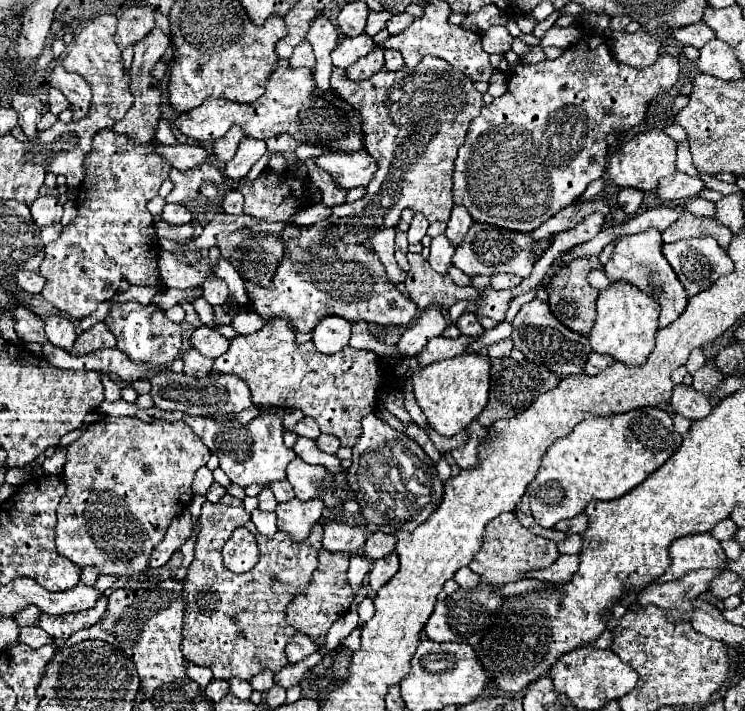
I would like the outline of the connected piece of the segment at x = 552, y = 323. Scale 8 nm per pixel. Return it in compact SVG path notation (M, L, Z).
M534 298L532 302L524 304L518 310L516 318L512 320L512 328L514 328L514 332L510 338L514 342L514 348L524 352L524 356L528 360L550 366L550 370L554 370L554 372L558 370L556 374L562 378L582 372L582 362L586 362L586 354L590 354L588 338L582 334L574 334L566 326L562 326L554 318L554 314L550 314L550 308L546 306L546 302Z

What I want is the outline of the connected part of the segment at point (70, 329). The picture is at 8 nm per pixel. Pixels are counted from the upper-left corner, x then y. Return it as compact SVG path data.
M50 316L50 318L46 318L46 336L54 346L70 352L78 334L68 318Z

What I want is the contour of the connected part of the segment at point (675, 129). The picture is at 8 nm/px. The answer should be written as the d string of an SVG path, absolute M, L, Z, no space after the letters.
M670 122L670 124L666 124L666 128L664 128L664 132L668 132L668 134L672 136L672 140L674 140L676 144L680 144L680 142L688 142L688 134L686 134L686 130L684 130L682 126L678 126L678 124L674 124L674 122Z

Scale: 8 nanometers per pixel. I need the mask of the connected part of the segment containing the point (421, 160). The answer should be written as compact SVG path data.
M424 56L416 68L404 66L394 72L380 70L364 82L352 82L344 76L342 68L332 66L330 84L340 98L360 112L364 146L366 152L376 158L378 172L366 188L368 194L362 200L334 206L332 216L316 222L314 226L288 226L282 234L256 234L256 238L248 236L248 228L220 232L216 236L220 254L228 260L234 250L244 248L246 254L242 256L240 272L256 286L270 286L274 270L282 258L282 242L286 242L290 236L294 236L302 248L312 244L334 244L338 240L346 244L360 244L376 232L396 226L404 208L424 214L430 224L436 220L448 222L450 218L450 210L454 206L454 158L464 142L468 124L480 114L484 104L482 94L474 88L474 80L470 80L462 70L446 64L446 60Z

